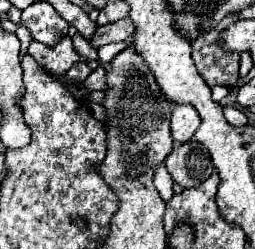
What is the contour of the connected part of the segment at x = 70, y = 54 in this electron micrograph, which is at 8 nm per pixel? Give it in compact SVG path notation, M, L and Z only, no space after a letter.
M64 37L56 47L46 47L38 41L32 41L32 45L28 47L28 53L54 77L60 77L62 73L66 73L80 59L70 37Z

